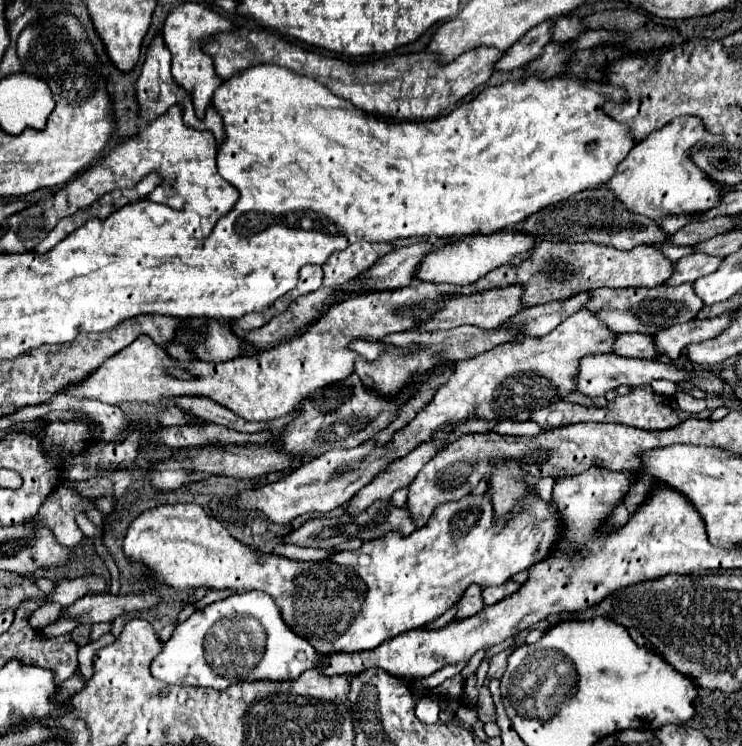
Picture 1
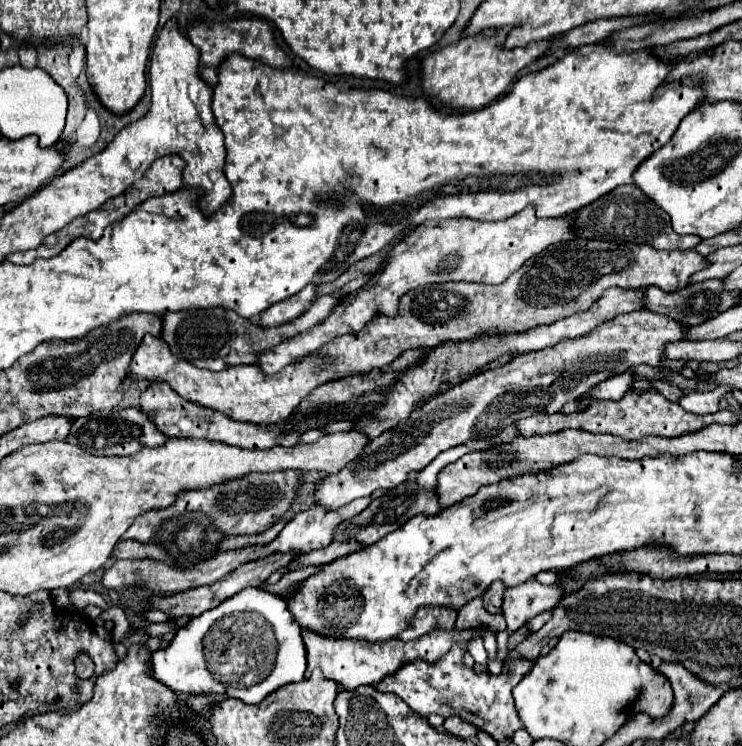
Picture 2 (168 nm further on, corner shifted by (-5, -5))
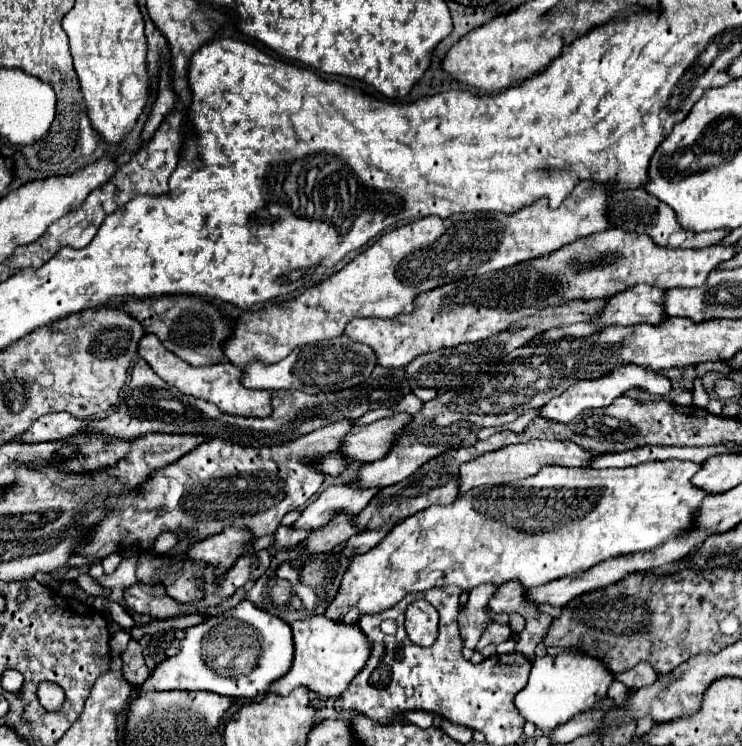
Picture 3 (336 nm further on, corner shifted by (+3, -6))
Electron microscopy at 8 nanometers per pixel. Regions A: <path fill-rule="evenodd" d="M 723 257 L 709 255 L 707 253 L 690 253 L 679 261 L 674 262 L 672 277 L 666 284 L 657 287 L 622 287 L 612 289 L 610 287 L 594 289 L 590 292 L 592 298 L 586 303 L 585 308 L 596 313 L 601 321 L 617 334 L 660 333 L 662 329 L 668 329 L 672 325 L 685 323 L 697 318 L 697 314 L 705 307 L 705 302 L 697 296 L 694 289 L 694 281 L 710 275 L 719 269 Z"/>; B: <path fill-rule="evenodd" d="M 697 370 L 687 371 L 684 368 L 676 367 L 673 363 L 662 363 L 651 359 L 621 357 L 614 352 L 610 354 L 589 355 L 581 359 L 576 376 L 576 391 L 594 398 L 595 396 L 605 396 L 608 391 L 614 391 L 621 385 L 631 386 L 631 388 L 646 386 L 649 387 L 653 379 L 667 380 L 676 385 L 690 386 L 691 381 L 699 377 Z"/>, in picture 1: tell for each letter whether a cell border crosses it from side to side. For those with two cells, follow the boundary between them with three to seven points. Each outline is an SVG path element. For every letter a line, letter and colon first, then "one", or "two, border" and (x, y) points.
A: two, border (693, 283), (679, 284), (666, 284)
B: one

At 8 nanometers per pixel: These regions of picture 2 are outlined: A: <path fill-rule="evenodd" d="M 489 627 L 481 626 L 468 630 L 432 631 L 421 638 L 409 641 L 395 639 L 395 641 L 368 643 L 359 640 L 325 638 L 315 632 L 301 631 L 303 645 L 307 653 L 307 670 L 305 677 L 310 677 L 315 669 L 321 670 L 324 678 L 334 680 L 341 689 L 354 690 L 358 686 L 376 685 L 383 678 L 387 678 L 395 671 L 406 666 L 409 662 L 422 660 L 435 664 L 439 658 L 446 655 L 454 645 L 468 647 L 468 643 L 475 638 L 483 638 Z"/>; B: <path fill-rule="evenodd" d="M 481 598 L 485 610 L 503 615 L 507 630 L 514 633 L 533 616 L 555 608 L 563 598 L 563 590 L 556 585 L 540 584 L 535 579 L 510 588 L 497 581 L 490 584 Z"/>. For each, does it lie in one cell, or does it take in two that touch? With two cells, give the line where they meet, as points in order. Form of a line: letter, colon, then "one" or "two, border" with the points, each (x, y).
A: one
B: two, border (507, 588), (501, 596), (500, 613)

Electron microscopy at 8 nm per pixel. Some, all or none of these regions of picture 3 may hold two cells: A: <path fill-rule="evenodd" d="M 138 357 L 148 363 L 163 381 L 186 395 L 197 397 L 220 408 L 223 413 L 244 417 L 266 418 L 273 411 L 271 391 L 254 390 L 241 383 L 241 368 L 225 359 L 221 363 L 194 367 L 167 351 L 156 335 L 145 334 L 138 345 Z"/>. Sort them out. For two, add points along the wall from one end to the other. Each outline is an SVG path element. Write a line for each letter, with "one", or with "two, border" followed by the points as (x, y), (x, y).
A: one

